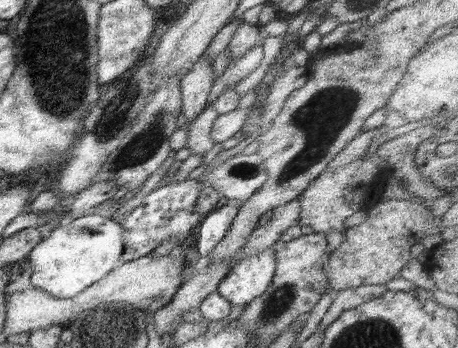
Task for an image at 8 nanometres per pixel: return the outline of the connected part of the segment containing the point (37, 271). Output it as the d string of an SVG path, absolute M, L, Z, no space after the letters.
M92 212L52 229L50 236L42 238L27 257L32 268L30 283L56 299L78 295L121 264L124 232L121 224L112 218Z

